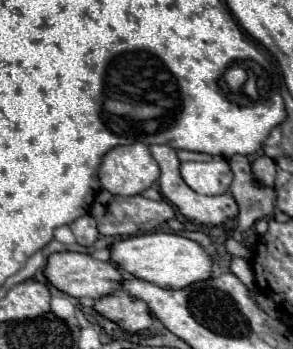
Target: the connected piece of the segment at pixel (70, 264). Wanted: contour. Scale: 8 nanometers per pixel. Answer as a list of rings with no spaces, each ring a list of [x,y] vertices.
[[[56,252],[56,254],[48,256],[44,276],[52,286],[56,286],[60,292],[64,292],[68,296],[74,296],[74,298],[88,296],[94,300],[102,298],[106,294],[114,294],[122,282],[122,274],[112,262],[100,262],[100,260],[94,260],[88,254],[80,254],[80,252]]]

